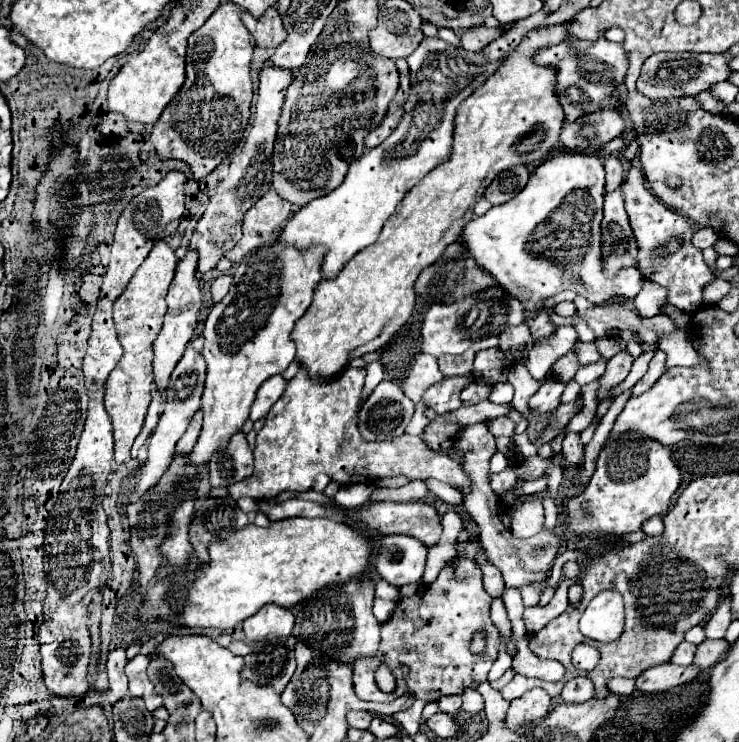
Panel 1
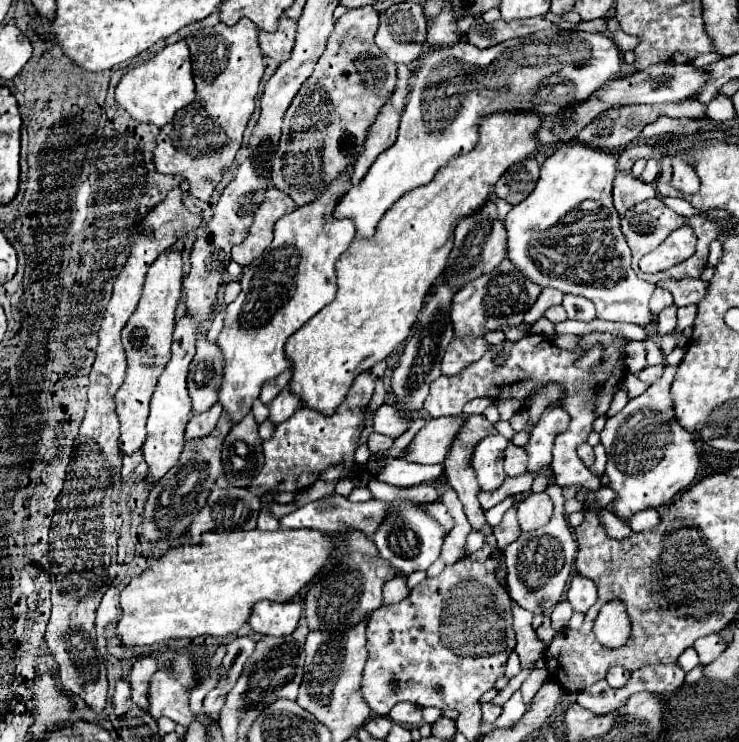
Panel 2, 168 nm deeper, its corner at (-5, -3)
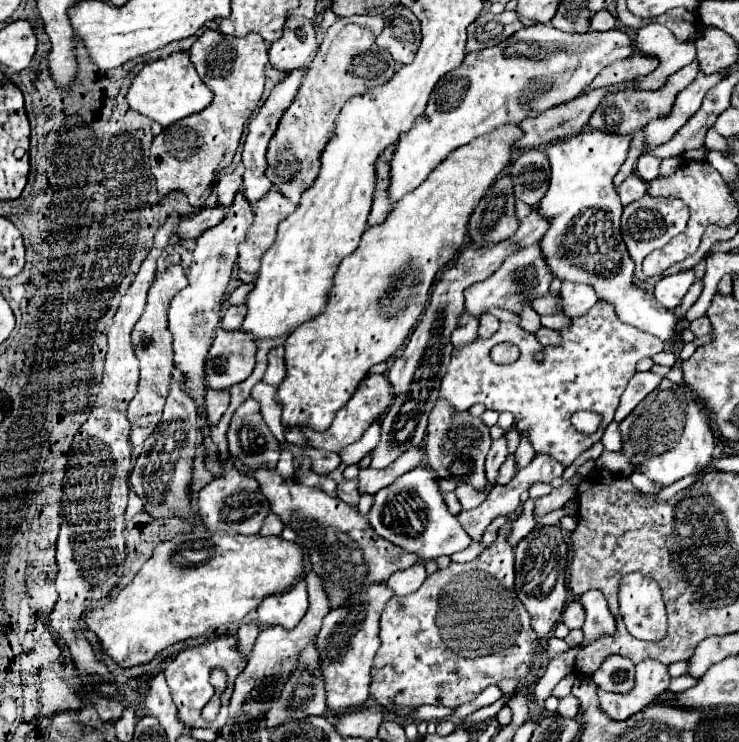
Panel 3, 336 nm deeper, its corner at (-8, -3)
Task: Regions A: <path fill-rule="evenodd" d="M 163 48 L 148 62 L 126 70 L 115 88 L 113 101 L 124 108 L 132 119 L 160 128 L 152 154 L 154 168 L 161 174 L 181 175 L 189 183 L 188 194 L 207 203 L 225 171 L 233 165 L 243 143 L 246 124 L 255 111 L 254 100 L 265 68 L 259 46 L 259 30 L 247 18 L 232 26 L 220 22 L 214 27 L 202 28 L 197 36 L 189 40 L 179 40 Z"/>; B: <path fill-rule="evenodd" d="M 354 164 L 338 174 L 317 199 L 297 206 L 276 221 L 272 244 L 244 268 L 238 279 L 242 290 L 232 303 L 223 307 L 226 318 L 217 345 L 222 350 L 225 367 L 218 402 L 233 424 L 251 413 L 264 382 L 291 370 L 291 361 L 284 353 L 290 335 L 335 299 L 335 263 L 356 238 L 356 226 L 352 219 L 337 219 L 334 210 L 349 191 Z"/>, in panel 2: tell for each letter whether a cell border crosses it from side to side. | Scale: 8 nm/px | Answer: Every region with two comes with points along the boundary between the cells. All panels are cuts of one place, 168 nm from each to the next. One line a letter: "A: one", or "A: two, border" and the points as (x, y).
A: two, border (188, 40), (186, 44), (190, 54), (195, 99), (160, 128)
B: one

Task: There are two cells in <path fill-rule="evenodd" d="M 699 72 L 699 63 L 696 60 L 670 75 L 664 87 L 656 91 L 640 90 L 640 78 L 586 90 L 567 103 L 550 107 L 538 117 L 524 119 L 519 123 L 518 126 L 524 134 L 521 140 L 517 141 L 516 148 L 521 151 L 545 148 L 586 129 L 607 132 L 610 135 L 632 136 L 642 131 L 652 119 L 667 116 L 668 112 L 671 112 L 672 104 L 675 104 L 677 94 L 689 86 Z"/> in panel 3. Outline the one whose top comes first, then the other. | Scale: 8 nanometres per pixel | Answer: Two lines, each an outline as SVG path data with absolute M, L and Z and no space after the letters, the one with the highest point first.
M696 60L679 69L675 74L670 75L662 89L656 91L627 90L604 97L599 106L596 107L591 120L589 120L588 129L618 136L632 136L638 131L642 131L652 119L667 116L668 112L671 112L677 94L689 86L699 72L699 63Z
M637 78L622 81L622 83L610 84L604 87L586 90L586 92L571 99L571 101L567 101L567 103L550 107L547 111L541 113L541 115L538 115L538 117L524 119L524 121L518 124L524 134L521 140L517 141L517 150L524 151L529 149L545 148L548 147L548 145L553 144L553 142L564 140L564 138L572 137L572 135L588 129L589 120L591 120L591 116L593 116L596 107L599 106L599 103L603 101L604 97L615 94L616 92L638 90L639 83L640 78Z

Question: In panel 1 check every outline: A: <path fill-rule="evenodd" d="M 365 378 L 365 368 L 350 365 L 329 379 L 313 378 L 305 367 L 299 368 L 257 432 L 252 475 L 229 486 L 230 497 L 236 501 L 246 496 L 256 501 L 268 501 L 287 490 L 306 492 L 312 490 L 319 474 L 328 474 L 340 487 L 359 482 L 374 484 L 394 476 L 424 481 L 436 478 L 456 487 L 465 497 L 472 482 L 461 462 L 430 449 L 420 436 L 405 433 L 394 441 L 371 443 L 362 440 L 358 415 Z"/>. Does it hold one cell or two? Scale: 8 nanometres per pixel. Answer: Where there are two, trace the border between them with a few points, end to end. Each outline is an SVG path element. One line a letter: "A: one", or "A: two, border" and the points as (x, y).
A: one

